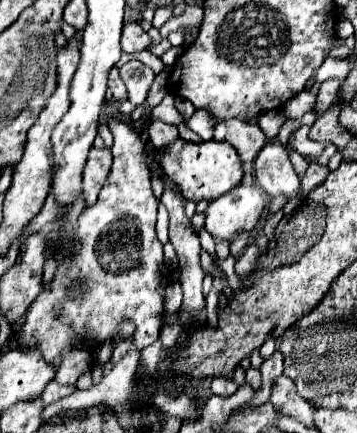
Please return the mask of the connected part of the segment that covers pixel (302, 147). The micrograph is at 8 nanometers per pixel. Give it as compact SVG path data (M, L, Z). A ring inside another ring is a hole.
M301 125L295 135L293 135L293 147L297 149L297 153L301 153L303 157L319 157L323 153L323 149L329 145L329 143L317 143L309 137L309 125Z

